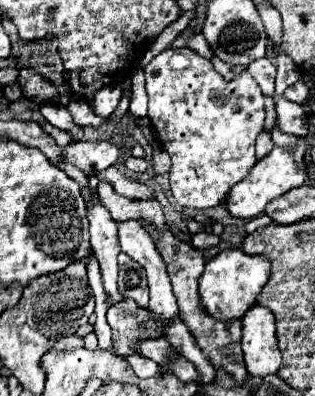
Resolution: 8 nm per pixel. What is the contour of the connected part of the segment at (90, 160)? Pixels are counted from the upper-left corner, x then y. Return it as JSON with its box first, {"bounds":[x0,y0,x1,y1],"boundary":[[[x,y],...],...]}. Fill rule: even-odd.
{"bounds":[64,142,122,174],"boundary":[[[74,142],[64,148],[64,162],[82,168],[86,174],[92,168],[104,170],[116,164],[120,156],[122,148],[112,142]]]}

